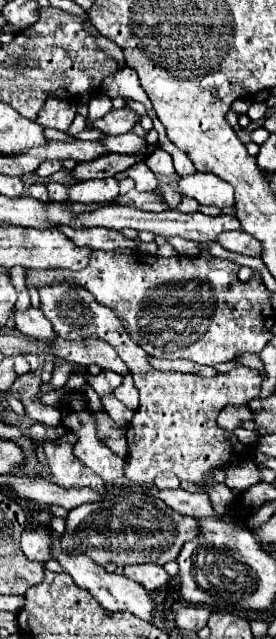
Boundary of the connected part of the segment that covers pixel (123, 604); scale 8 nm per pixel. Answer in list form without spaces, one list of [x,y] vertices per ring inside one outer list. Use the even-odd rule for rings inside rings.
[[[56,539],[52,541],[52,557],[74,579],[74,583],[78,587],[90,591],[104,609],[108,609],[108,611],[130,611],[144,621],[154,619],[156,603],[154,603],[152,595],[140,583],[134,583],[132,579],[126,579],[124,575],[118,575],[118,573],[108,573],[106,569],[102,569],[94,561],[90,561],[86,555],[66,555],[66,551],[60,547],[60,541],[56,541]]]

